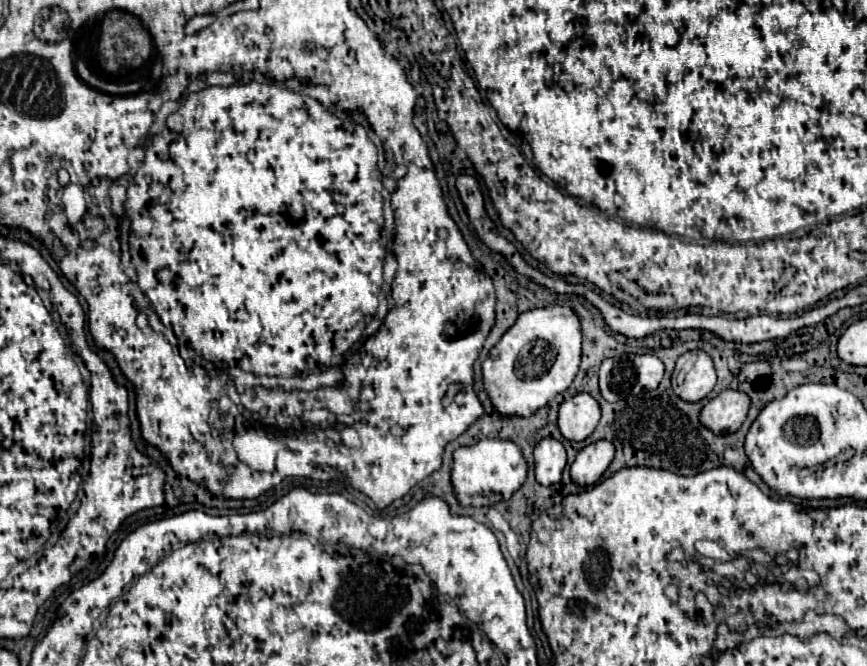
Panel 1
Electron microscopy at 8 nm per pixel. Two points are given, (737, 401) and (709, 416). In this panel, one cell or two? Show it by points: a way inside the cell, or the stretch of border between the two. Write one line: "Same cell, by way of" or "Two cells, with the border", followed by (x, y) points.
Same cell, by way of (722, 413)

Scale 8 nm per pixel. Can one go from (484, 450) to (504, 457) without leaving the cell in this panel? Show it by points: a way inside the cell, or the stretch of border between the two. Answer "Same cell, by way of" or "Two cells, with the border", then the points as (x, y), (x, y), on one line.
Same cell, by way of (494, 458)

